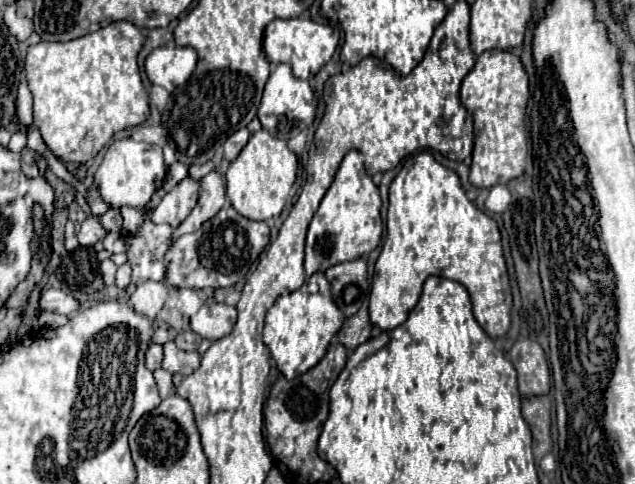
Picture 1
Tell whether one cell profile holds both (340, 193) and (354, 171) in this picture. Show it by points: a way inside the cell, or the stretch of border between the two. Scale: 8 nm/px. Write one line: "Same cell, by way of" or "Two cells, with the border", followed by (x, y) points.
Same cell, by way of (349, 190)

